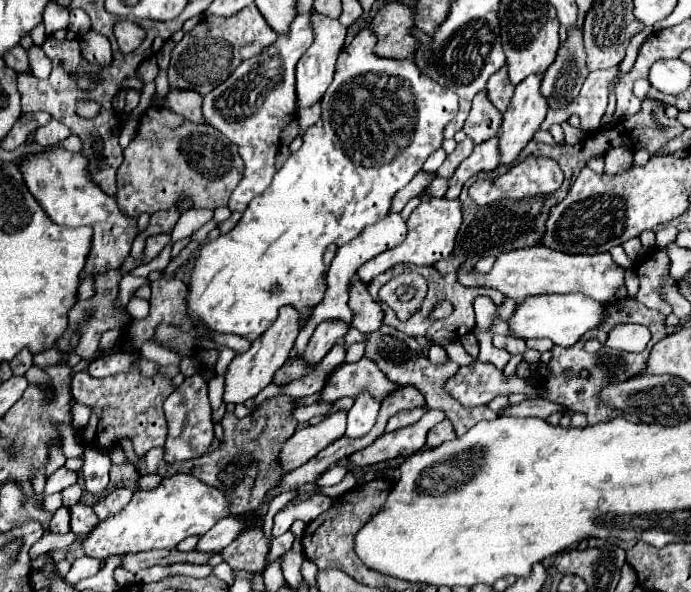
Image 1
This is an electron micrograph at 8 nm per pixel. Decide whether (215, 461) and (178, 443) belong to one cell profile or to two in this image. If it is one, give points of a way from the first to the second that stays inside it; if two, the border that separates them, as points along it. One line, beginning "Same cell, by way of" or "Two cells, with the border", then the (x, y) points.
Two cells, with the border (164, 448), (164, 462), (167, 462), (168, 464), (181, 461), (190, 461), (191, 459), (198, 459), (199, 457), (203, 457), (203, 455), (210, 453)

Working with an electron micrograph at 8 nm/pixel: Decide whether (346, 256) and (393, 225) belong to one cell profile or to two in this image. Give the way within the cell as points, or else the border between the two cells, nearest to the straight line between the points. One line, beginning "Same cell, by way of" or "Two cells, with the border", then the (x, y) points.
Same cell, by way of (369, 243)

